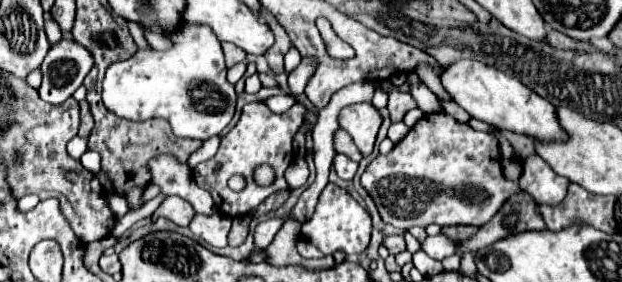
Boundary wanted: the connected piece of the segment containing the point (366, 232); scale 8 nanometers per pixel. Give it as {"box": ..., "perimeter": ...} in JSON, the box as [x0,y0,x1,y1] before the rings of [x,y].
{"box":[301,182,371,254],"perimeter":[[[329,182],[319,196],[311,220],[301,226],[301,236],[305,236],[305,240],[319,248],[323,254],[333,254],[337,250],[343,250],[345,254],[361,254],[371,238],[371,218],[357,204],[357,200],[347,194],[347,190]]]}

